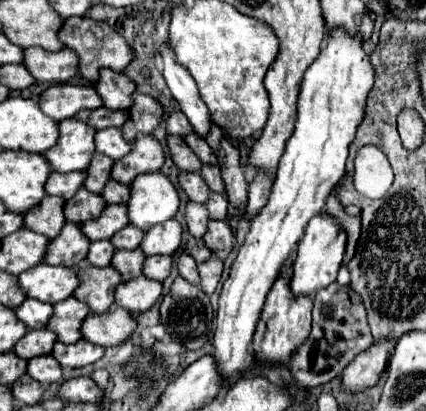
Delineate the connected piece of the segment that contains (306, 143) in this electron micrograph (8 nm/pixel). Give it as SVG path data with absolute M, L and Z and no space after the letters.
M342 26L330 30L324 48L320 50L320 54L312 62L312 66L306 70L304 80L300 84L296 128L294 128L294 134L290 136L290 140L286 142L286 150L278 162L270 200L262 208L262 212L258 212L258 216L252 220L250 234L246 236L246 244L240 250L238 258L234 260L234 264L230 268L230 276L224 282L224 288L220 294L218 316L216 316L218 324L216 324L216 334L214 334L214 358L220 366L220 372L224 372L230 380L236 380L246 374L246 370L252 362L252 334L254 334L256 322L260 318L266 294L268 294L270 286L274 284L280 268L294 254L308 220L324 208L324 202L330 196L332 188L344 176L348 146L352 144L356 130L358 130L360 122L364 120L366 98L368 98L372 86L374 86L374 68L370 64L370 54L364 50L362 36L358 32L350 34Z

